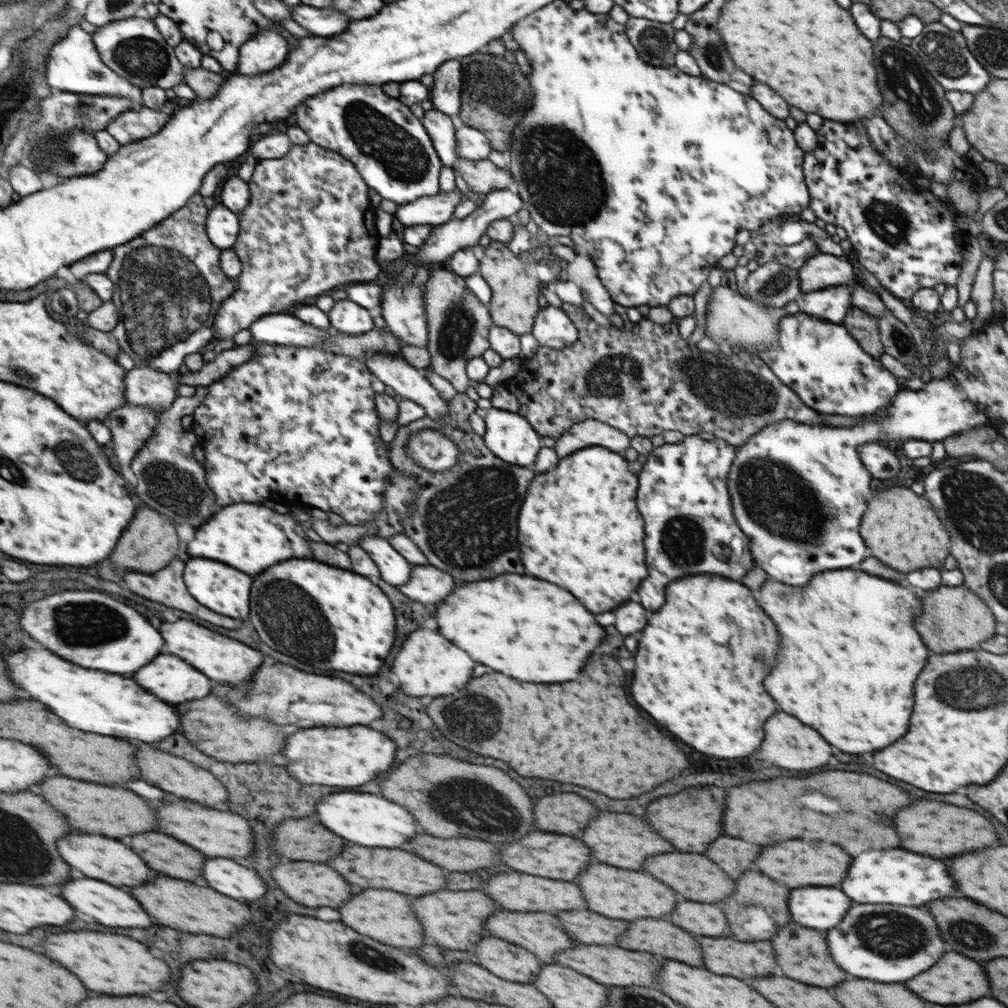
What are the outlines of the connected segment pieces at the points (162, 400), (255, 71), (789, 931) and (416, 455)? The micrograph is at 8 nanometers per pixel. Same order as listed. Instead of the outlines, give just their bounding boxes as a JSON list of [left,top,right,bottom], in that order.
[[125,362,180,409],[237,30,291,76],[769,924,845,988],[405,427,460,472]]

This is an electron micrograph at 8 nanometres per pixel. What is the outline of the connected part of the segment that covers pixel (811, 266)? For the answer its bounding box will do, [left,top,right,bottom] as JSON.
[796,253,856,294]

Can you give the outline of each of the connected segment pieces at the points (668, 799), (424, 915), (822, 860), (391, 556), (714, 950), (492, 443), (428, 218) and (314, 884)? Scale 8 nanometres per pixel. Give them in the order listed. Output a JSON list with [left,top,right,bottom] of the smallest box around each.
[[645,788,721,853],[413,890,495,950],[753,840,849,888],[356,535,413,588],[699,936,775,980],[481,407,539,467],[393,192,464,227],[273,862,345,908]]

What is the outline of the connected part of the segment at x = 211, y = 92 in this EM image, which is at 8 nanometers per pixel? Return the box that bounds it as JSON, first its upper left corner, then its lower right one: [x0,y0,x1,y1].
[185,66,230,100]

